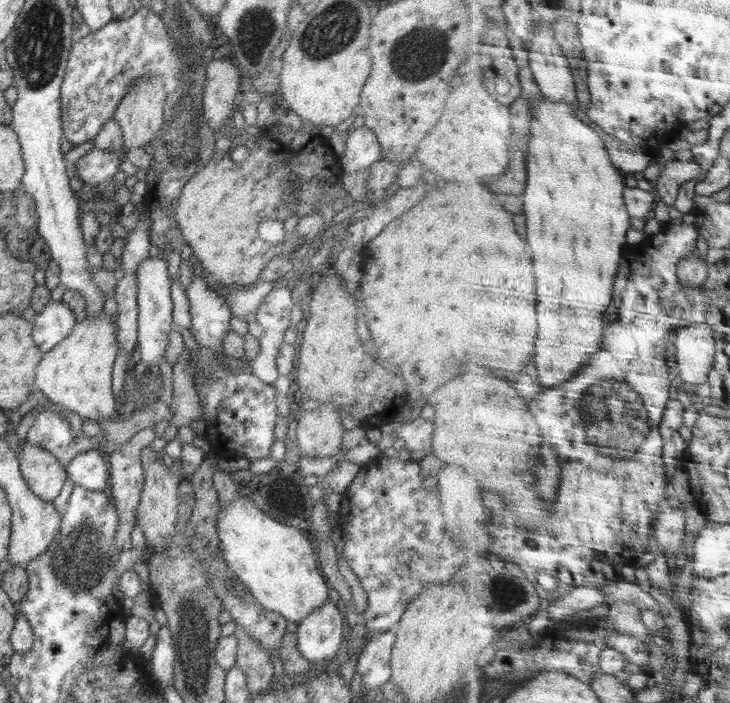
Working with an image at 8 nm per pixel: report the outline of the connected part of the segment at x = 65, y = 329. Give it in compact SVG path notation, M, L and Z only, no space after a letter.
M50 300L31 323L33 341L42 352L48 352L72 332L77 320L67 304Z

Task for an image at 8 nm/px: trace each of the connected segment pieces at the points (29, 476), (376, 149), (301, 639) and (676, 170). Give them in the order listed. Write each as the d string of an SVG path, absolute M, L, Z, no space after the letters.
M28 440L23 447L17 459L26 486L42 502L53 503L64 486L67 477L65 469L44 448L38 448Z
M366 125L354 129L346 140L345 155L340 158L344 174L369 169L383 158L381 144Z
M330 601L322 603L316 610L309 612L297 627L297 647L302 656L314 664L319 670L324 666L326 660L332 660L338 650L346 644L347 626L344 618L340 615L340 611L335 604Z
M696 159L692 162L674 160L662 170L659 179L654 184L655 192L669 207L674 207L682 184L694 180L702 173L702 165Z

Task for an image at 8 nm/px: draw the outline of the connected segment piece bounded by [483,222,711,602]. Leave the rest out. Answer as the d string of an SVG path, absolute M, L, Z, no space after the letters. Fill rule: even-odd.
M684 222L679 225L669 223L663 227L657 235L648 236L646 234L646 237L641 243L628 245L625 248L625 254L623 256L623 261L621 262L621 270L618 272L613 302L614 305L619 306L620 316L618 316L618 318L620 318L620 320L618 320L616 324L612 324L612 326L608 328L608 332L605 332L606 340L604 340L604 345L602 345L600 354L596 353L593 356L593 361L584 366L572 380L554 387L551 390L546 390L546 392L540 392L538 398L530 402L530 408L534 410L534 412L532 412L532 414L534 414L534 419L538 422L538 426L544 430L546 441L552 445L556 452L558 452L558 456L562 458L562 468L564 468L564 472L562 472L562 476L564 476L564 478L562 478L562 498L558 498L558 506L554 506L554 516L556 516L554 520L558 520L558 522L546 522L544 532L540 532L538 536L532 536L532 538L538 538L538 542L536 542L536 540L530 540L530 538L528 538L528 532L526 532L524 528L518 528L518 526L522 526L522 524L520 524L520 520L516 520L514 512L510 512L506 500L500 498L501 496L495 492L484 491L483 497L488 520L487 528L491 532L491 536L494 540L492 544L494 550L492 551L498 554L498 558L504 558L504 560L520 564L524 573L528 574L527 577L534 582L536 590L539 592L541 598L550 602L557 601L576 588L592 585L604 586L612 582L623 581L624 568L628 565L633 565L640 556L644 556L644 554L648 552L650 543L655 541L655 537L652 536L652 528L655 528L656 520L666 508L666 501L668 499L666 498L666 494L668 494L668 470L666 470L666 462L664 462L665 443L664 436L662 436L662 432L660 432L660 426L662 426L663 421L665 420L667 406L672 400L672 398L670 398L672 380L670 380L670 366L668 366L668 358L666 358L666 356L668 356L668 342L674 342L674 334L677 329L684 328L684 326L694 326L695 324L706 323L711 314L711 300L705 293L704 286L688 288L685 284L681 283L681 278L679 277L679 264L682 257L686 258L689 254L696 252L696 250L698 250L698 229L693 225L690 225L690 223ZM600 448L610 450L610 454L628 454L628 456L626 456L624 462L622 462L622 460L616 462L616 460L612 460L612 458L602 456ZM540 574L548 574L554 577L558 582L559 587L556 588L556 590L546 590L546 588L542 588L540 582L538 582L538 576L540 576Z

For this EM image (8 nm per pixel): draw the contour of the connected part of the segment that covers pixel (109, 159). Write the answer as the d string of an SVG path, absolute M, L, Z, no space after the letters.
M94 146L76 162L76 172L86 187L108 184L114 175L121 173L123 156L124 152L118 154Z

